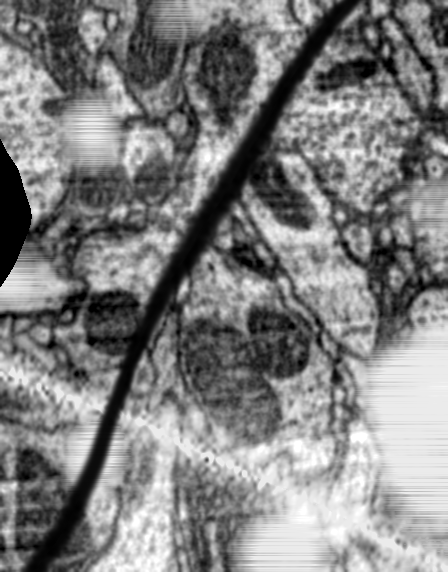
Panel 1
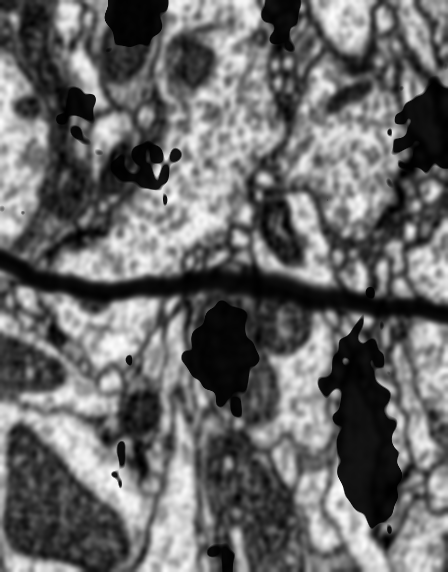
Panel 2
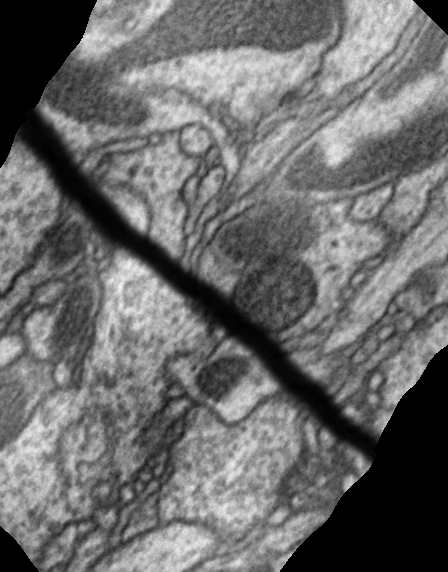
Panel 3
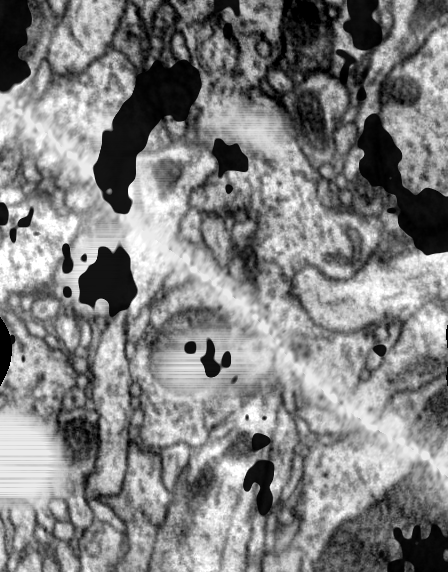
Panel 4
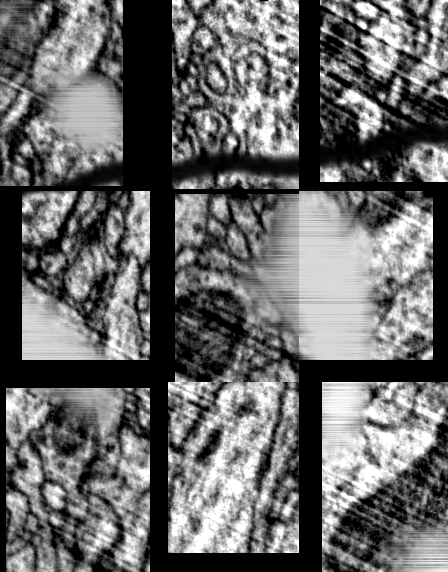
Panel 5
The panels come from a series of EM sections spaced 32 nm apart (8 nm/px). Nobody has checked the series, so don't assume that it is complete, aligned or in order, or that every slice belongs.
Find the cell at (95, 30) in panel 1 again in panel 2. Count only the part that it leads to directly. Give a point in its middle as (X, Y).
(66, 12)

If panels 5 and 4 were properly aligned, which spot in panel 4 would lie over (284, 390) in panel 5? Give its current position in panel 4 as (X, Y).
(276, 426)

